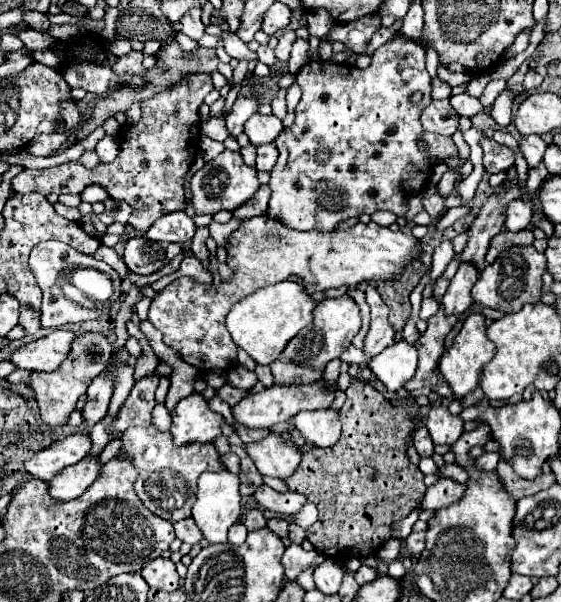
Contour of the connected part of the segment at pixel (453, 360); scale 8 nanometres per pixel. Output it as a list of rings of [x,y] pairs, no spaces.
[[[470,314],[462,324],[460,334],[454,338],[452,348],[442,356],[440,366],[438,366],[440,374],[444,376],[444,380],[448,382],[448,386],[452,388],[456,398],[464,398],[466,394],[470,394],[472,390],[476,390],[480,386],[482,370],[490,362],[490,358],[494,358],[494,352],[496,352],[496,346],[486,336],[484,316],[482,314]]]

